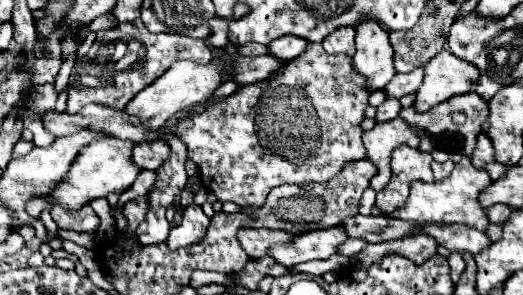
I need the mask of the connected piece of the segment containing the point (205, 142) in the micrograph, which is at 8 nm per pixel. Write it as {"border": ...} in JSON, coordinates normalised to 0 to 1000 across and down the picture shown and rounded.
{"border":[[[595,146],[587,166],[583,166],[583,180],[576,180],[572,193],[564,193],[553,220],[545,220],[545,227],[537,227],[537,241],[533,247],[526,247],[522,254],[526,261],[526,275],[518,281],[518,288],[526,288],[526,295],[518,295],[514,288],[514,268],[511,275],[503,275],[503,281],[484,281],[484,288],[465,288],[465,295],[457,295],[446,322],[438,322],[438,329],[430,329],[430,336],[423,336],[423,342],[415,342],[411,356],[403,356],[403,363],[396,363],[392,376],[384,376],[384,383],[377,383],[377,390],[369,390],[369,397],[361,397],[361,403],[354,403],[354,410],[346,410],[342,424],[338,424],[338,458],[331,458],[319,485],[323,485],[323,498],[327,498],[327,532],[300,573],[300,620],[293,627],[293,641],[285,641],[285,722],[281,722],[281,736],[277,736],[277,749],[262,769],[262,803],[266,803],[266,817],[277,831],[277,824],[289,824],[289,831],[296,831],[296,824],[312,824],[315,817],[315,803],[323,797],[323,776],[327,769],[319,769],[319,742],[315,742],[315,708],[319,702],[327,702],[342,668],[346,668],[346,634],[354,634],[354,614],[358,614],[358,586],[354,586],[354,519],[358,519],[358,505],[361,505],[361,539],[377,559],[377,573],[380,573],[380,600],[384,600],[384,620],[388,620],[388,634],[396,641],[396,647],[403,647],[423,688],[430,688],[430,681],[446,681],[446,688],[453,688],[453,695],[465,695],[465,702],[499,702],[503,688],[507,688],[507,668],[511,668],[511,654],[514,654],[514,641],[518,634],[526,634],[526,627],[537,627],[537,620],[568,620],[568,627],[576,627],[576,620],[587,620],[587,614],[629,614],[633,600],[641,600],[652,573],[656,573],[656,559],[663,553],[663,546],[679,546],[679,539],[694,539],[698,532],[698,498],[694,498],[694,485],[690,485],[690,451],[694,451],[694,437],[690,437],[690,410],[698,403],[698,369],[706,363],[706,302],[698,302],[698,261],[690,261],[675,227],[671,227],[671,207],[667,207],[667,193],[660,193],[660,186],[629,186],[629,180],[621,180],[621,166],[614,159],[614,146]]]}

